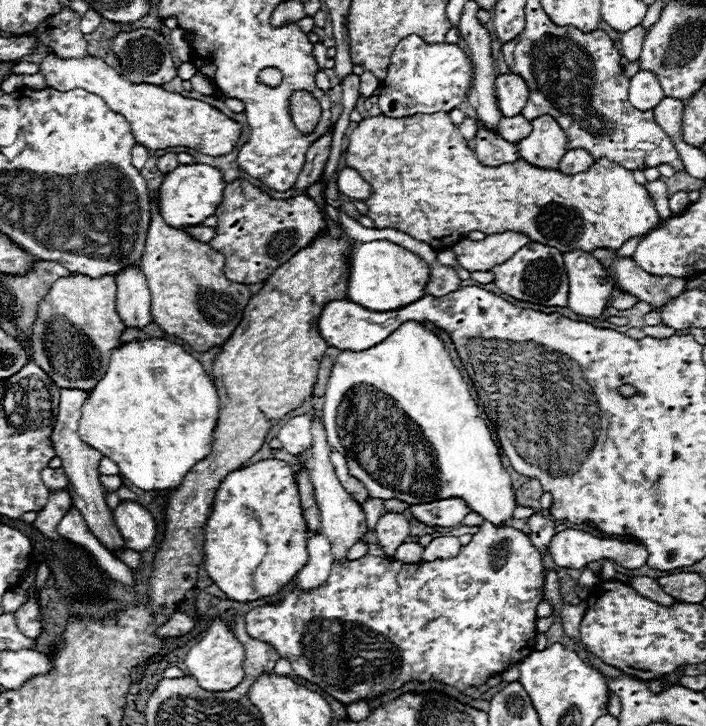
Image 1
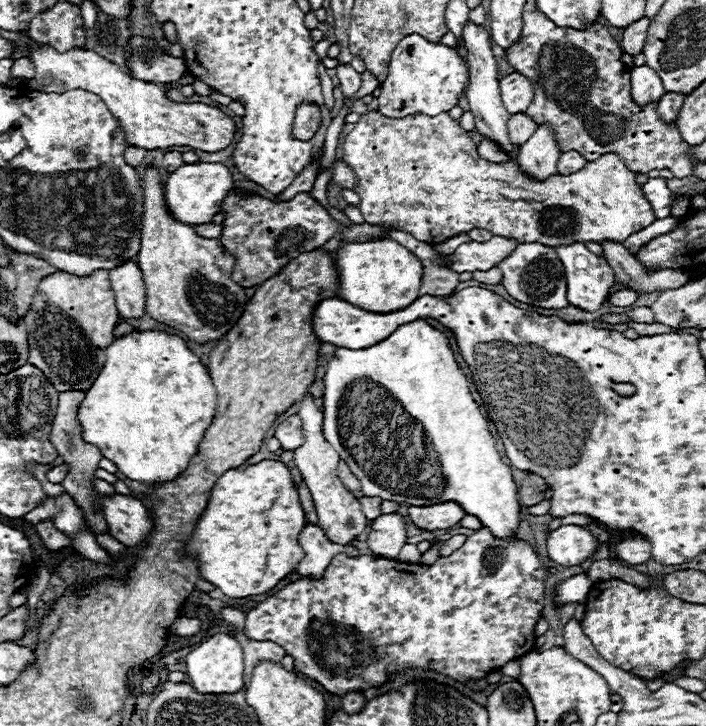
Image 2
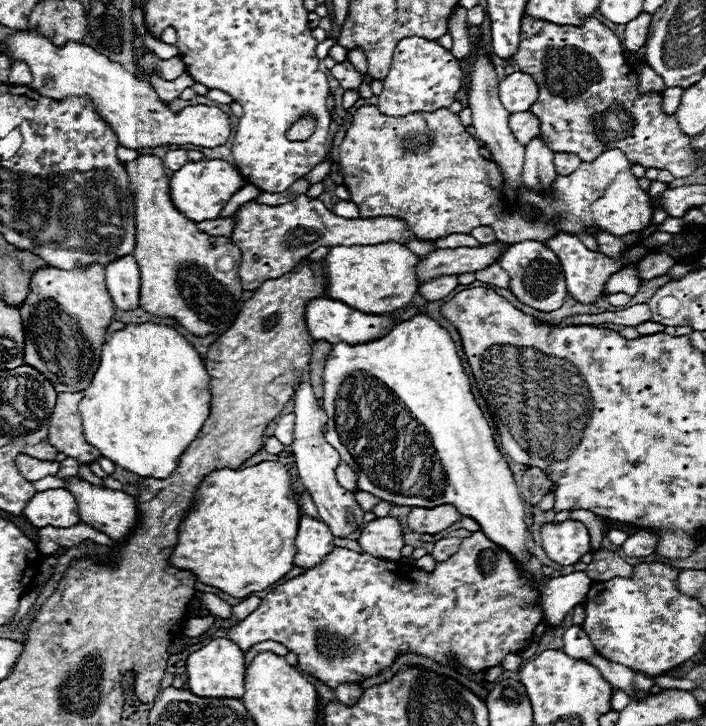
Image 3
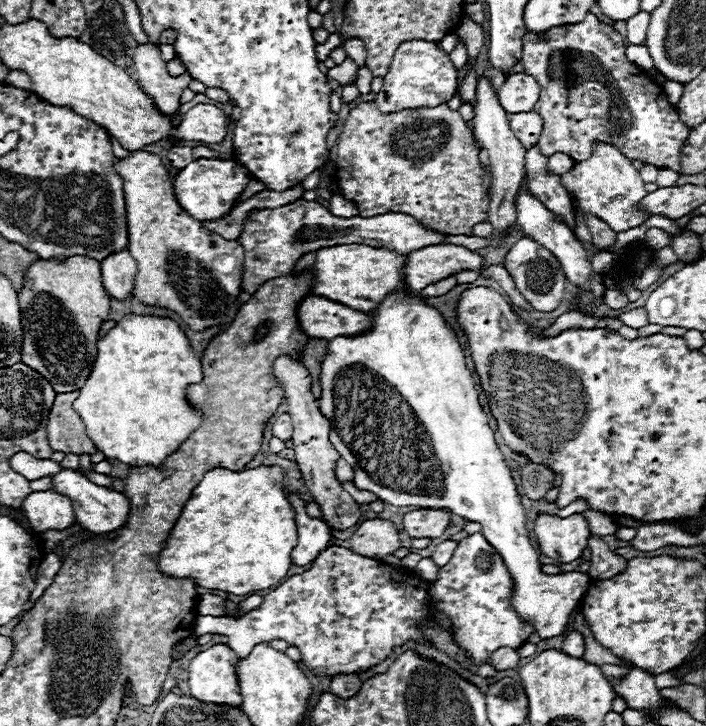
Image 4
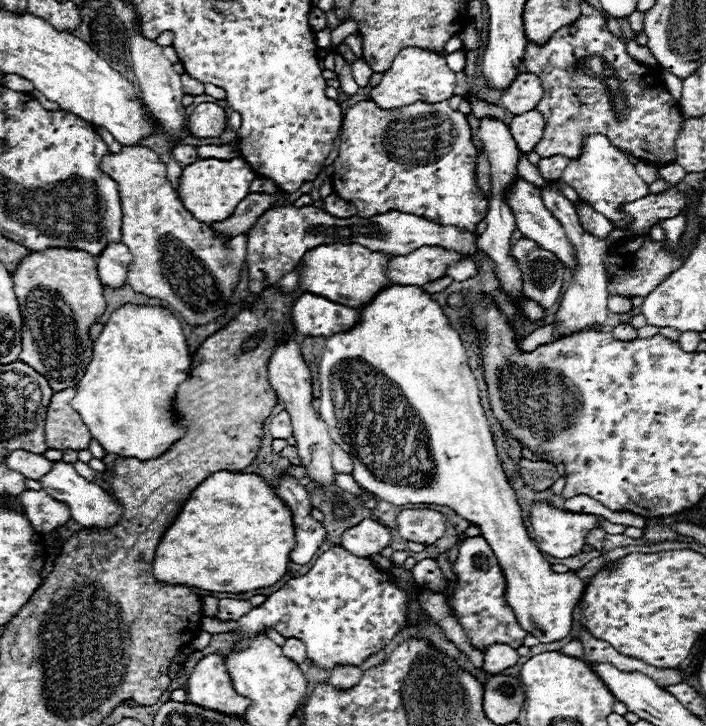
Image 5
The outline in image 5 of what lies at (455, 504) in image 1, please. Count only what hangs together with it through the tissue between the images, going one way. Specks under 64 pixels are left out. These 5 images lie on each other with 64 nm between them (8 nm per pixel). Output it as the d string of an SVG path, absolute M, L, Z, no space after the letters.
M418 508L418 510L402 510L396 516L398 522L398 536L412 542L434 544L438 538L444 536L446 516L436 510Z

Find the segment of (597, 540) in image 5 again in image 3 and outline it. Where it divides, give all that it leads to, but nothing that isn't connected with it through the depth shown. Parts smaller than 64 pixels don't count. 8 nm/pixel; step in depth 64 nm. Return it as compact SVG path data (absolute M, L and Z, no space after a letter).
M600 550L600 552L594 554L594 560L588 564L588 568L584 572L592 580L612 580L616 576L620 576L620 578L632 578L634 568L630 564L626 564L624 558L618 556L616 552Z

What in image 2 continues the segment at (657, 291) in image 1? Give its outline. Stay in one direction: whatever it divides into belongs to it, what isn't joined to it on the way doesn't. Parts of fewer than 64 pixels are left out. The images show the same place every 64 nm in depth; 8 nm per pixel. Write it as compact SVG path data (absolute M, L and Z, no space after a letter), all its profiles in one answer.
M604 242L604 256L614 272L616 282L624 284L626 288L634 292L664 292L680 288L688 282L688 272L654 272L648 274L642 264L636 260L634 254L630 254L622 244L616 242Z

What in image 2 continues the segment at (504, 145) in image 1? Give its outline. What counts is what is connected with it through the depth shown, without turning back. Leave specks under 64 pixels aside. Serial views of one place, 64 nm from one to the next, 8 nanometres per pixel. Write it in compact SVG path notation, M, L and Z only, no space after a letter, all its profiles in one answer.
M482 138L480 144L478 144L478 156L482 160L488 160L488 162L494 162L494 164L502 164L502 162L508 162L512 160L512 156L508 152L504 152L496 142L492 142L490 138Z

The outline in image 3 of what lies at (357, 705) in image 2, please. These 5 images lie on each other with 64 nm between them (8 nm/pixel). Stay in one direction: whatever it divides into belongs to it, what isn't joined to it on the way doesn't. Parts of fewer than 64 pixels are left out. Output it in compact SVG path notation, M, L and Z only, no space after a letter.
M340 684L334 694L344 706L354 706L362 698L362 688L358 684Z

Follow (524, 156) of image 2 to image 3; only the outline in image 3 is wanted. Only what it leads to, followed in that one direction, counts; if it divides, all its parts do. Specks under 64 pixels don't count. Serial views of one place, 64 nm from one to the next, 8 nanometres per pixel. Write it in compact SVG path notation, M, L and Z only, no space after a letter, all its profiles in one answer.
M538 134L524 146L522 182L528 188L542 190L548 188L556 176L558 174L554 168L554 152L548 148L542 134Z

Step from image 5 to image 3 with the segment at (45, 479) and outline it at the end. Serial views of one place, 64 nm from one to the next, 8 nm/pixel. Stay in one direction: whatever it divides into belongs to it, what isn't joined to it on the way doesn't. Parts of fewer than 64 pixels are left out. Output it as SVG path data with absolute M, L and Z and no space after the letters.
M76 480L66 490L70 490L74 494L74 498L76 498L82 522L86 522L86 524L94 526L96 530L108 534L112 540L126 540L132 534L132 530L136 528L140 516L138 516L138 506L136 506L134 496L128 496L128 494L120 492L120 490L98 488L98 486L92 486L86 480Z

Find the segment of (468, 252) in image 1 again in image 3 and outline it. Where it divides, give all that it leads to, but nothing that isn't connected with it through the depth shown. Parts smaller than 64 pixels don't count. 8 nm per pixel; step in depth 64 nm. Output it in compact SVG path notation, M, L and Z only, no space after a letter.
M496 242L484 246L460 246L454 250L434 250L426 260L420 260L416 266L416 274L420 284L426 278L440 274L462 274L462 272L478 272L494 264L494 260L502 254L502 248Z

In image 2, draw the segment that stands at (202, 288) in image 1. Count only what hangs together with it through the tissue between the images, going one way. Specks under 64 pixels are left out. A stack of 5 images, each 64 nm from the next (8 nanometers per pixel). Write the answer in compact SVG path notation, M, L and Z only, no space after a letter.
M154 168L140 170L140 180L144 182L144 218L142 218L142 244L138 252L138 266L146 284L146 314L160 324L180 330L196 344L206 344L210 340L220 340L226 332L234 328L248 302L246 290L230 280L234 258L220 246L218 240L204 240L192 232L190 224L176 222L168 216L164 204L164 186Z

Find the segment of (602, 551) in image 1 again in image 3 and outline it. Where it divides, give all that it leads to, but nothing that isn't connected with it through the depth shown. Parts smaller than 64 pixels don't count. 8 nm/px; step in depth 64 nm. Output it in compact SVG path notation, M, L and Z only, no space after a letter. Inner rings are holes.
M566 520L560 524L544 524L540 534L546 556L560 566L576 564L590 552L590 534L582 522ZM638 530L634 536L630 536L624 544L622 544L622 552L630 558L644 558L650 556L654 552L658 538L654 532L648 530Z

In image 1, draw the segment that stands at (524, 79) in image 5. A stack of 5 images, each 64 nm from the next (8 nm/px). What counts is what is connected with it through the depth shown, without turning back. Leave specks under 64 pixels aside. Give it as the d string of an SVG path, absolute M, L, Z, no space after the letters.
M500 74L496 76L494 86L500 114L506 118L518 116L528 100L528 86L524 84L524 80L516 74Z

